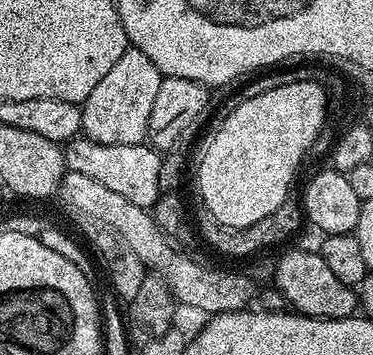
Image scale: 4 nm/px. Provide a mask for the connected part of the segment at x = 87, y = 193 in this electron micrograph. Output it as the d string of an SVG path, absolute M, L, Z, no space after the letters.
M67 171L62 176L62 185L60 188L60 196L74 211L79 211L86 219L95 219L95 224L101 225L109 231L114 231L122 238L124 243L132 249L132 253L136 253L136 257L140 257L142 264L151 272L157 273L168 284L173 298L179 304L182 303L186 307L191 307L194 311L203 311L203 316L219 315L220 313L228 313L229 311L244 311L251 306L250 303L254 299L254 283L246 275L241 275L238 271L221 271L218 267L209 267L206 263L193 263L190 259L178 255L178 251L169 243L171 241L165 231L162 231L160 225L153 219L151 212L147 208L140 205L132 205L132 201L127 201L124 197L120 197L120 193L115 193L112 189L108 189L105 185L98 184L95 179L83 177L80 173L72 173Z

